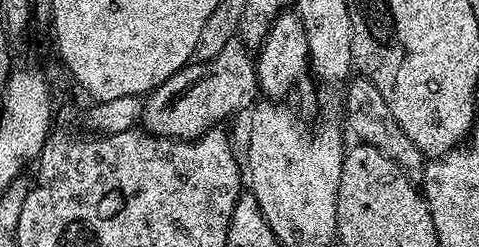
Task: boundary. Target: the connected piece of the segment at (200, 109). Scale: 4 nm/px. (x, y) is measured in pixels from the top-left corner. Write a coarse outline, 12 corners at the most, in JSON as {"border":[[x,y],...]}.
{"border":[[237,36],[143,99],[142,126],[191,140],[247,111],[256,64]]}

